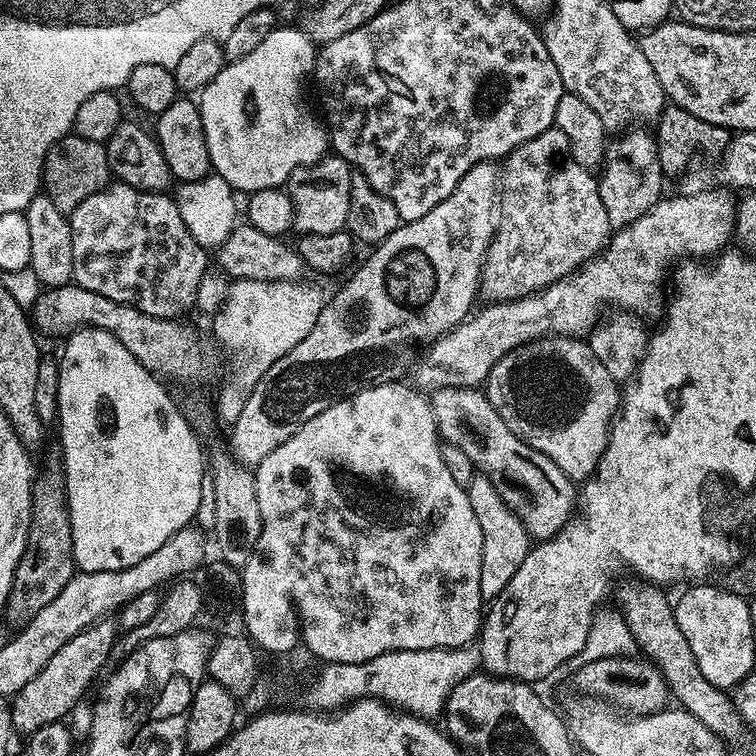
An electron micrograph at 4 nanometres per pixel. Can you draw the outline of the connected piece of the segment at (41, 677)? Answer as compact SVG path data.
M112 618L100 619L74 634L74 638L70 638L70 642L66 642L66 646L62 646L62 650L58 650L58 654L54 654L54 658L11 697L13 729L17 733L31 734L42 726L63 721L74 704L89 695L88 687L95 682L100 667L109 663L117 635L118 624Z

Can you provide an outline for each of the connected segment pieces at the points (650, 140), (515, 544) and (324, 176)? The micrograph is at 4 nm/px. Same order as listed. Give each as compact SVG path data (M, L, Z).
M640 126L621 131L615 138L607 141L604 149L604 162L598 169L598 183L602 206L606 206L606 218L610 218L613 229L630 226L630 222L634 222L634 218L642 218L642 214L646 214L646 210L653 208L665 195L666 177L658 158L656 137L651 131L644 131L648 130Z
M478 474L466 487L470 506L474 509L474 514L478 514L478 526L482 526L482 594L485 601L491 602L498 594L502 594L502 590L506 590L510 578L518 574L518 566L526 562L530 537L526 526L522 526L514 510L510 510L510 506L502 502L498 490L494 490L485 476Z
M335 154L323 156L310 166L302 166L292 171L286 188L296 211L293 229L300 234L334 234L345 231L350 214L350 186L353 175L349 164Z

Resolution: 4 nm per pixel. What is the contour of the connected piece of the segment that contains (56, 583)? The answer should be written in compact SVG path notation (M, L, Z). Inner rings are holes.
M59 451L39 461L32 482L32 505L30 506L30 534L26 538L26 550L14 570L14 582L10 586L8 600L2 606L4 616L13 624L13 629L24 628L58 594L62 594L62 586L70 582L78 569L72 545L72 527L68 513L68 491L66 490L66 474L64 462Z

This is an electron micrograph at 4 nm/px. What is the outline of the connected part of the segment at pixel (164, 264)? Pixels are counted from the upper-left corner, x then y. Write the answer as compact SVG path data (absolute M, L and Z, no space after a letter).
M112 182L109 183L108 187L98 190L98 194L90 194L90 198L86 198L86 202L80 202L68 216L68 225L70 226L70 246L74 250L72 278L78 286L82 286L86 290L94 290L94 294L102 294L102 298L110 298L114 302L134 304L146 314L163 320L175 320L183 317L185 315L183 312L193 311L197 307L196 295L198 294L199 283L202 282L204 273L209 271L210 256L206 249L195 240L194 235L190 234L185 222L182 222L178 206L171 195L160 192L143 192L129 184Z

